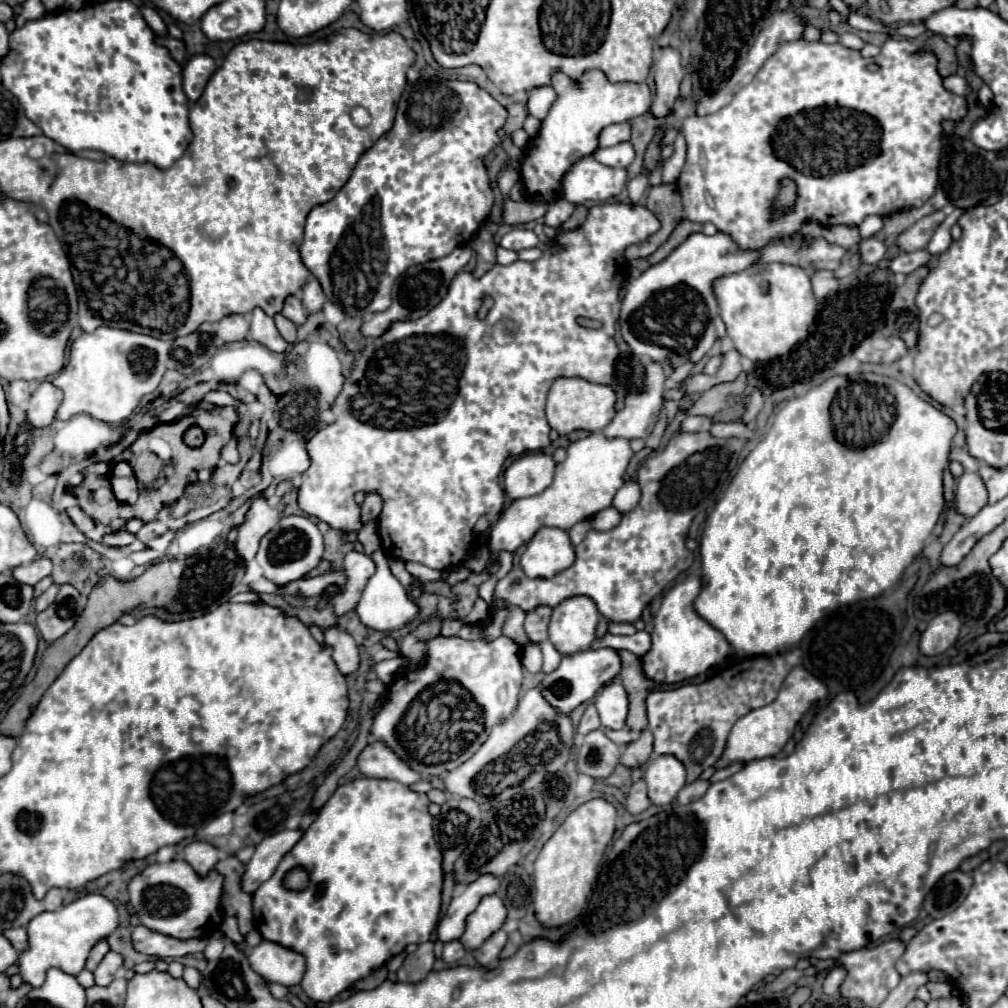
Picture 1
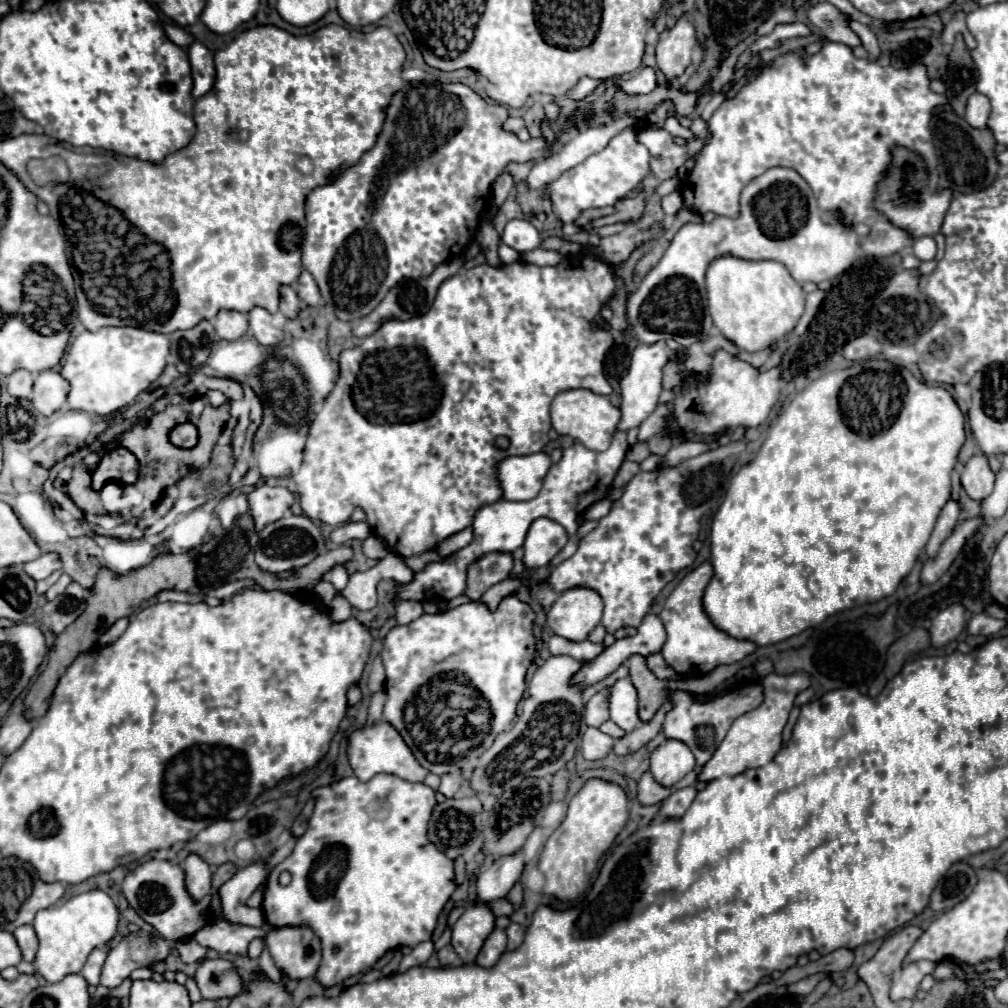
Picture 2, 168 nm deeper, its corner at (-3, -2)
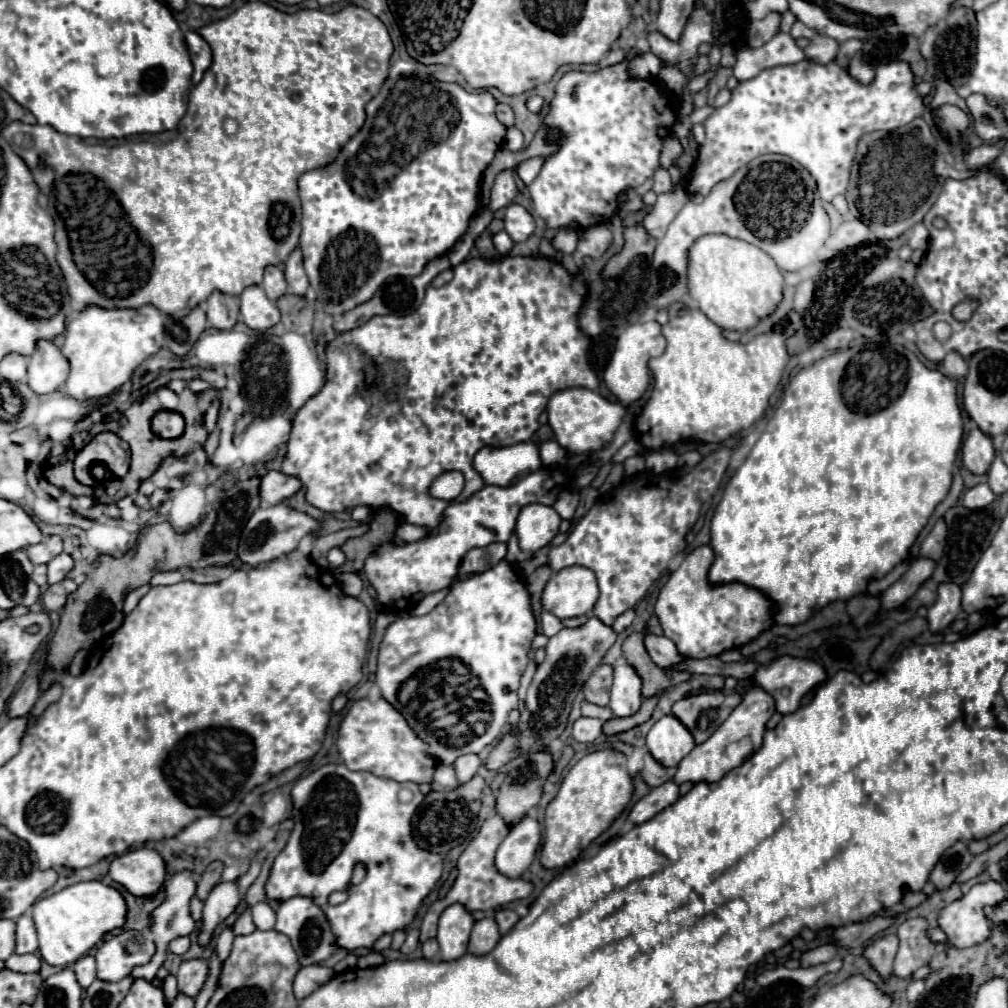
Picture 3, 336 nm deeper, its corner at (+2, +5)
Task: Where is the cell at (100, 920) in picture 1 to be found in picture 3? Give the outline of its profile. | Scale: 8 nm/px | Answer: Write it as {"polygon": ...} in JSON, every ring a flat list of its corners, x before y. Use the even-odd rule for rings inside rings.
{"polygon":[[81,881,65,887,59,893,53,893,51,897,39,899,33,905,33,921,39,935,41,959,57,967,75,963,79,957,87,955,105,933,113,931,115,927,123,927,125,915,127,903,123,895,115,887,103,885,101,881]]}

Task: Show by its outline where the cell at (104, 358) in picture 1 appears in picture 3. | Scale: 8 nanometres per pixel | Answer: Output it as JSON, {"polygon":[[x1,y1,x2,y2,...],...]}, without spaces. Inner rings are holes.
{"polygon":[[87,305,87,309,83,309,65,329,65,345,61,351,71,363,71,373,63,391,75,399,97,399,113,393,129,381,139,363,163,347,163,335,163,313,159,313,153,305,143,305,139,309,99,309,99,305]]}

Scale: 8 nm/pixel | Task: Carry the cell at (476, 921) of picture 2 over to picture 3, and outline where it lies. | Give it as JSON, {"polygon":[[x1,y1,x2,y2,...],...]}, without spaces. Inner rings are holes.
{"polygon":[[459,903,449,905,441,913,435,939,439,943,443,961,455,961,467,953,467,943,469,943,469,933,473,929,473,923,475,921,471,913]]}

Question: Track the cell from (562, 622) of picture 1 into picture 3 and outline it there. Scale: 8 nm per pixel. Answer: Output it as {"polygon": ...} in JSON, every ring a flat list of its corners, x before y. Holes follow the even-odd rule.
{"polygon":[[573,565,551,575,543,589,543,609,559,619,579,617,593,609,597,597,595,573,587,567]]}

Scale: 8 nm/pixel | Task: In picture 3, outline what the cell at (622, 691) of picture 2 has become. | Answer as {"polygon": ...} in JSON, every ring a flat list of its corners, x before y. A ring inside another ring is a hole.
{"polygon":[[623,663,615,665,615,679,611,687,611,701,609,709,613,711,615,717,629,717,639,711,641,707,641,677,637,671]]}

